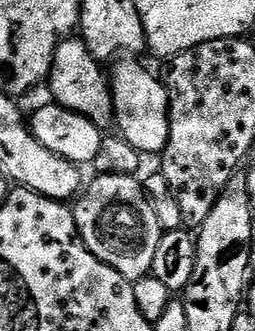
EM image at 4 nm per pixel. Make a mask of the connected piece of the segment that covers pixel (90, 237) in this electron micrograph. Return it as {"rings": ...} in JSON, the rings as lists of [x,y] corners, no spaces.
{"rings":[[[101,174],[91,180],[93,182],[83,187],[82,193],[74,202],[80,239],[90,252],[94,252],[94,256],[98,256],[98,260],[110,264],[110,268],[117,270],[126,281],[134,284],[139,278],[149,277],[154,264],[154,251],[158,248],[162,231],[145,183],[139,177],[130,174]]]}

